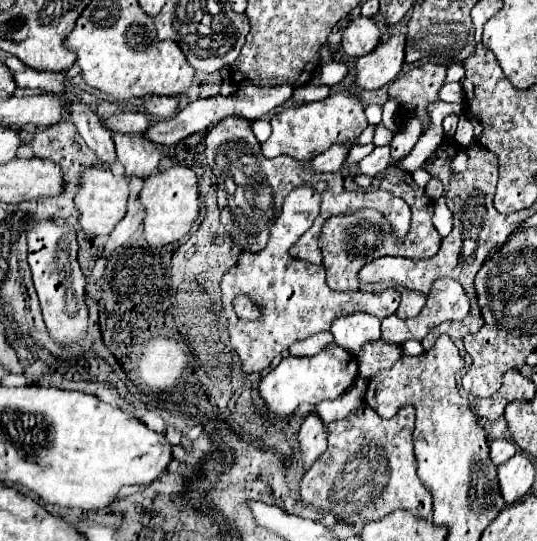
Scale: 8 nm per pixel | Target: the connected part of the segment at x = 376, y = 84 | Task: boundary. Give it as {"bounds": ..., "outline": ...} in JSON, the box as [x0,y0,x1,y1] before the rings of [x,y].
{"bounds":[355,34,405,90],"outline":[[[405,34],[391,36],[385,44],[379,44],[375,52],[357,60],[355,84],[363,90],[377,90],[393,82],[403,66],[405,58]]]}

